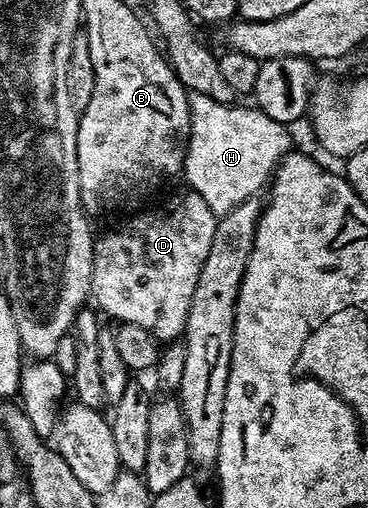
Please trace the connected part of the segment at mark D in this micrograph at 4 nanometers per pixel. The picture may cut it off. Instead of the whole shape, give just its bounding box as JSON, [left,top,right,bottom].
[90,190,217,341]

